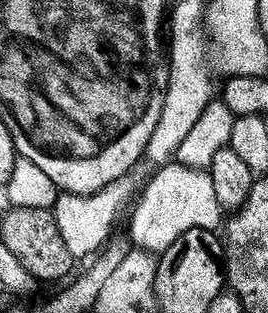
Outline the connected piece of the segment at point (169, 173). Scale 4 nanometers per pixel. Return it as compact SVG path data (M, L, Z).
M169 161L153 171L156 172L143 184L128 219L128 235L133 248L159 253L174 245L174 241L190 229L216 231L221 226L222 212L207 170Z

